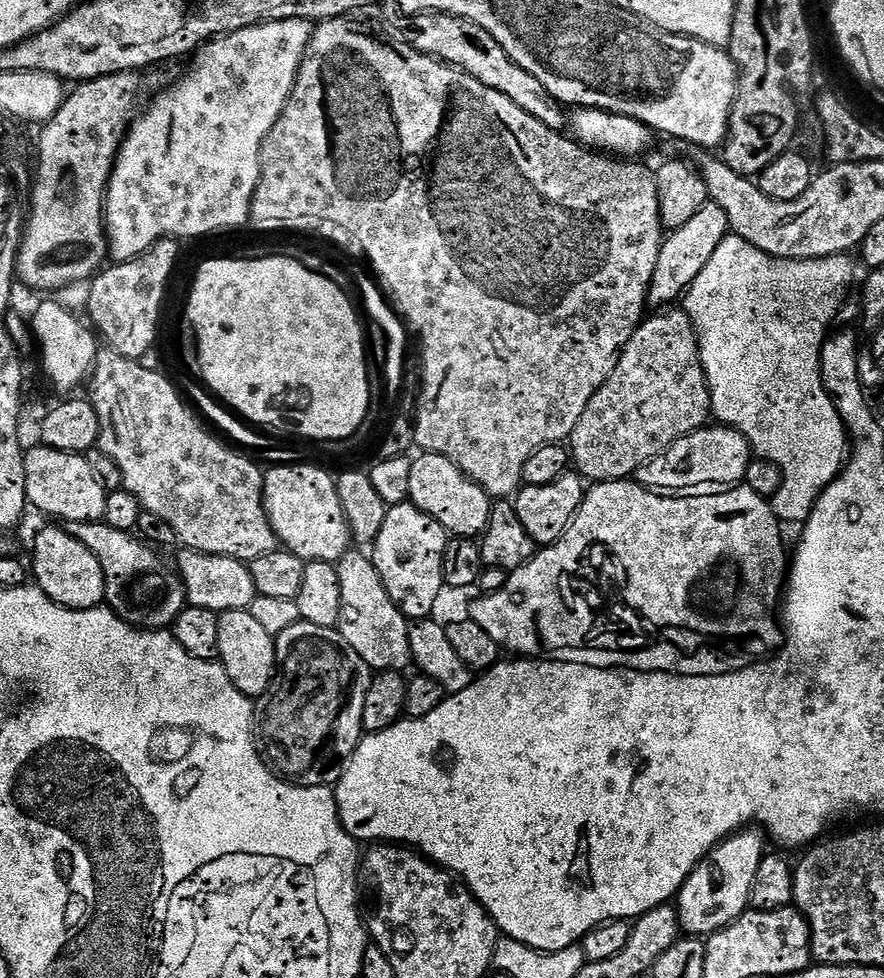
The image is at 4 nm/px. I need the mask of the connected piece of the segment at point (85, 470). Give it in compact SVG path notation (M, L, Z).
M43 446L35 447L29 447L24 453L29 505L48 516L57 516L72 524L95 524L103 521L108 492L103 482L94 474L87 455L59 452Z

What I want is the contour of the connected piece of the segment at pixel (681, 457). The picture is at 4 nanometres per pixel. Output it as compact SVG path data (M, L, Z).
M712 427L698 428L688 436L675 440L665 452L636 471L636 483L661 494L692 494L713 486L739 485L747 477L748 468L754 461L752 446L739 428Z

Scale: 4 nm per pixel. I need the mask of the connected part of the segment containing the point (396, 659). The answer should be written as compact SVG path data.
M350 550L340 560L335 561L338 586L342 586L340 603L340 623L338 631L354 650L377 673L403 673L404 667L412 664L412 651L408 629L410 621L404 611L390 598L376 564L364 550Z

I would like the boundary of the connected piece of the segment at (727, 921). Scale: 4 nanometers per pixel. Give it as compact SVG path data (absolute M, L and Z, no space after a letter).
M760 830L733 832L727 840L717 844L699 866L684 879L674 900L676 912L680 915L681 929L689 937L707 938L713 932L720 932L730 926L750 908L750 889L758 866L766 854L765 833Z

